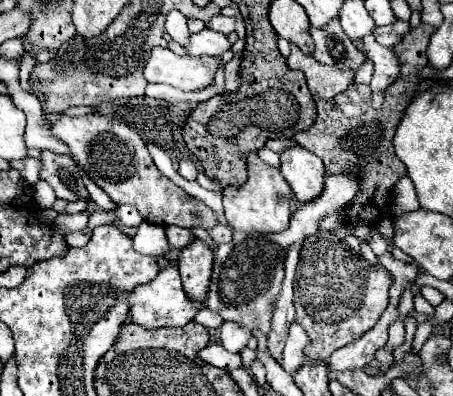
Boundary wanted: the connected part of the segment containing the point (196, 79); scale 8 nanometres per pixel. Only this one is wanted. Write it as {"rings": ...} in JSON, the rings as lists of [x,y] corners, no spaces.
{"rings":[[[154,47],[144,67],[144,77],[150,83],[166,83],[182,91],[196,91],[214,83],[218,65],[218,57],[176,55],[170,49]]]}

